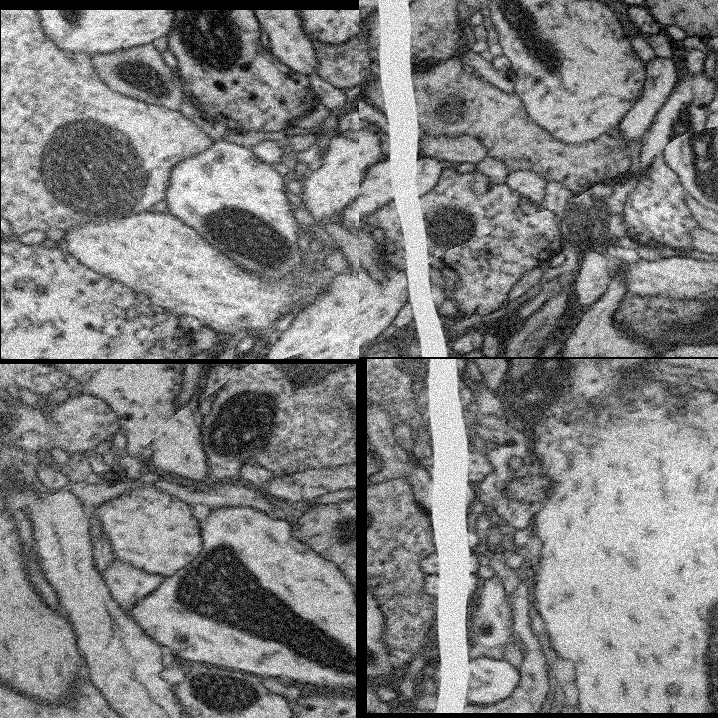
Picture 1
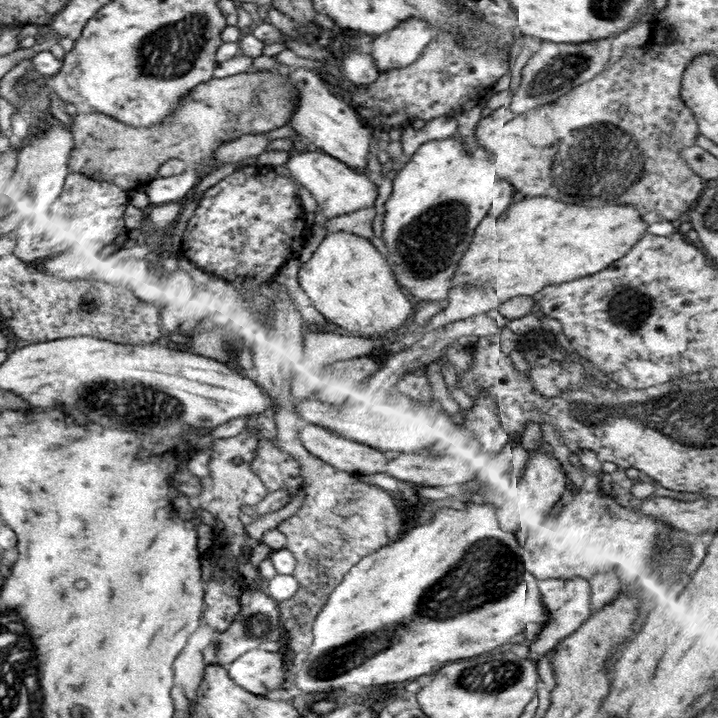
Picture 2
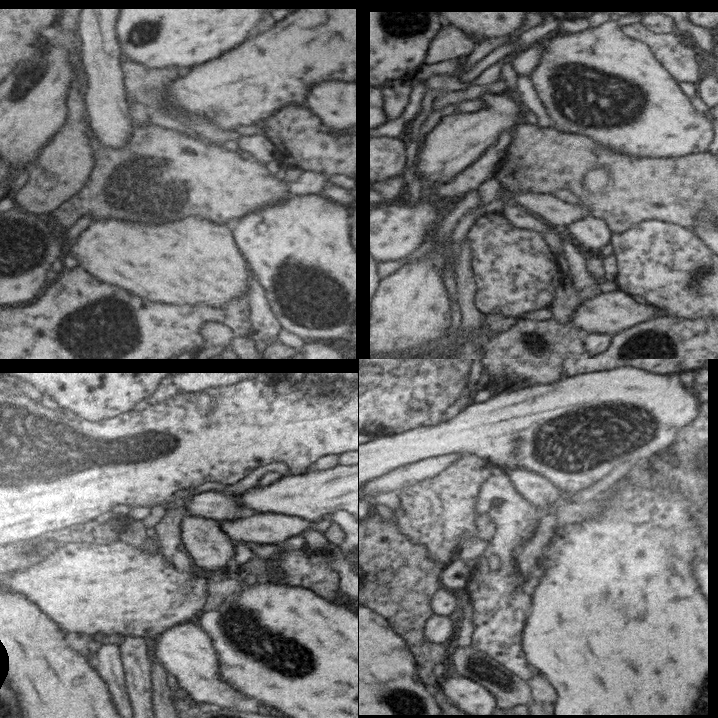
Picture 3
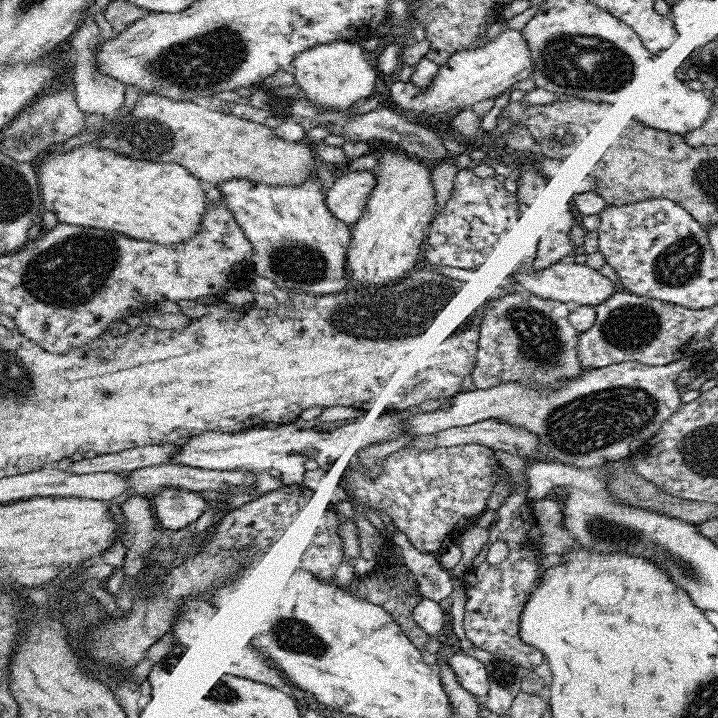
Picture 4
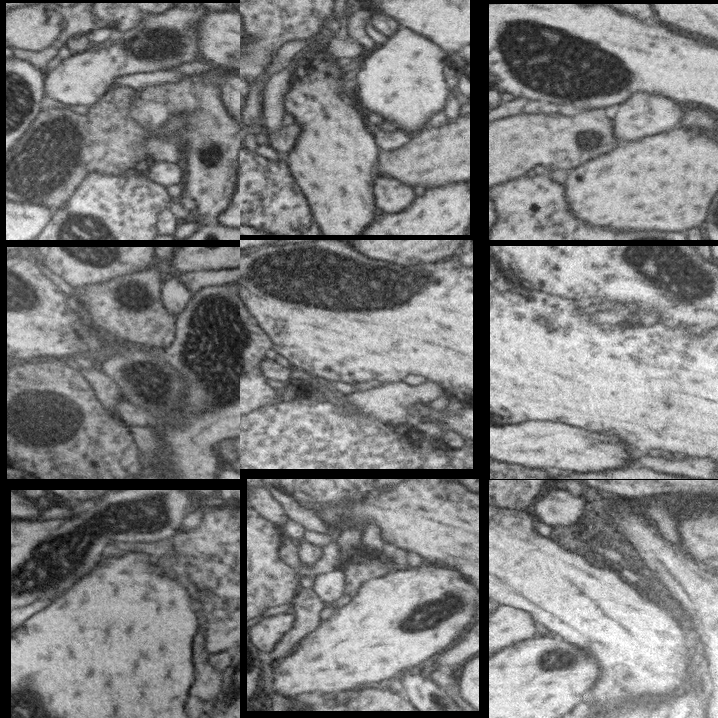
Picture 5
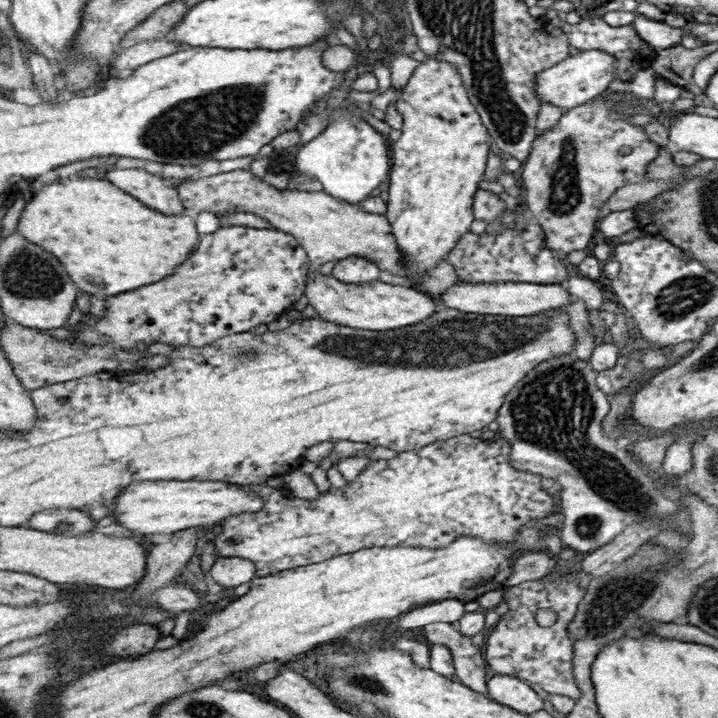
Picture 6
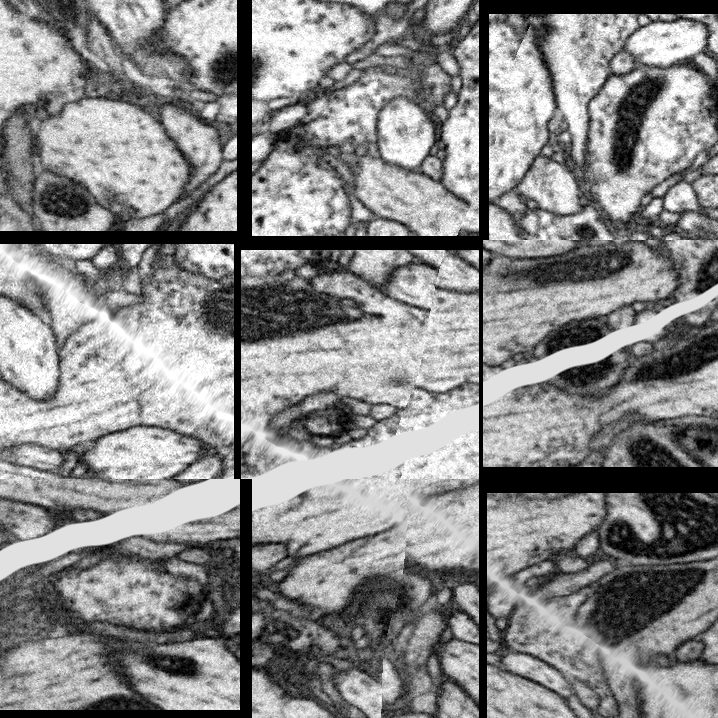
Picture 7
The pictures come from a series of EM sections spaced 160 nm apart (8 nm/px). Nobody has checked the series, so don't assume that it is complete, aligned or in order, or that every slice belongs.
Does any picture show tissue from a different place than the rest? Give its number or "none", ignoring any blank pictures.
none

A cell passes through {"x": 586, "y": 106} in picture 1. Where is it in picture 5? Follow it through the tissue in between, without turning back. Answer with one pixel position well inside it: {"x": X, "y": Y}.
{"x": 162, "y": 41}

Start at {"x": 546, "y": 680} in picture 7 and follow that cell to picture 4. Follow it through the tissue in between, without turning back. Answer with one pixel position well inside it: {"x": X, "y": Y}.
{"x": 472, "y": 674}

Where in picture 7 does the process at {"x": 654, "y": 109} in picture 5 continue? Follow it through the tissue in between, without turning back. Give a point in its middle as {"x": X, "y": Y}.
{"x": 200, "y": 142}

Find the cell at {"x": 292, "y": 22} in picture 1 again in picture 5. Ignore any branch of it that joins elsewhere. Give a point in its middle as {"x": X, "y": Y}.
{"x": 403, "y": 80}

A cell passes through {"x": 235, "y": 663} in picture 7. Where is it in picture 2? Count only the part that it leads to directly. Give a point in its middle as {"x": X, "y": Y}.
{"x": 476, "y": 701}

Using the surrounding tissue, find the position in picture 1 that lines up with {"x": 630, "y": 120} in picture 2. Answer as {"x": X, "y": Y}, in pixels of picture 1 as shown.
{"x": 60, "y": 123}

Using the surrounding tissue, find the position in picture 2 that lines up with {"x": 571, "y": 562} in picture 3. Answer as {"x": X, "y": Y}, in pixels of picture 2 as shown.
{"x": 153, "y": 528}

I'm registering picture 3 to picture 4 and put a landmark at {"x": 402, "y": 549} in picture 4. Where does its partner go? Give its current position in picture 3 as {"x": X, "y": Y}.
{"x": 405, "y": 566}

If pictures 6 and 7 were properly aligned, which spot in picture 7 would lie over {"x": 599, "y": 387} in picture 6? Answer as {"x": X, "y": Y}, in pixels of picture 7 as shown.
{"x": 634, "y": 352}

